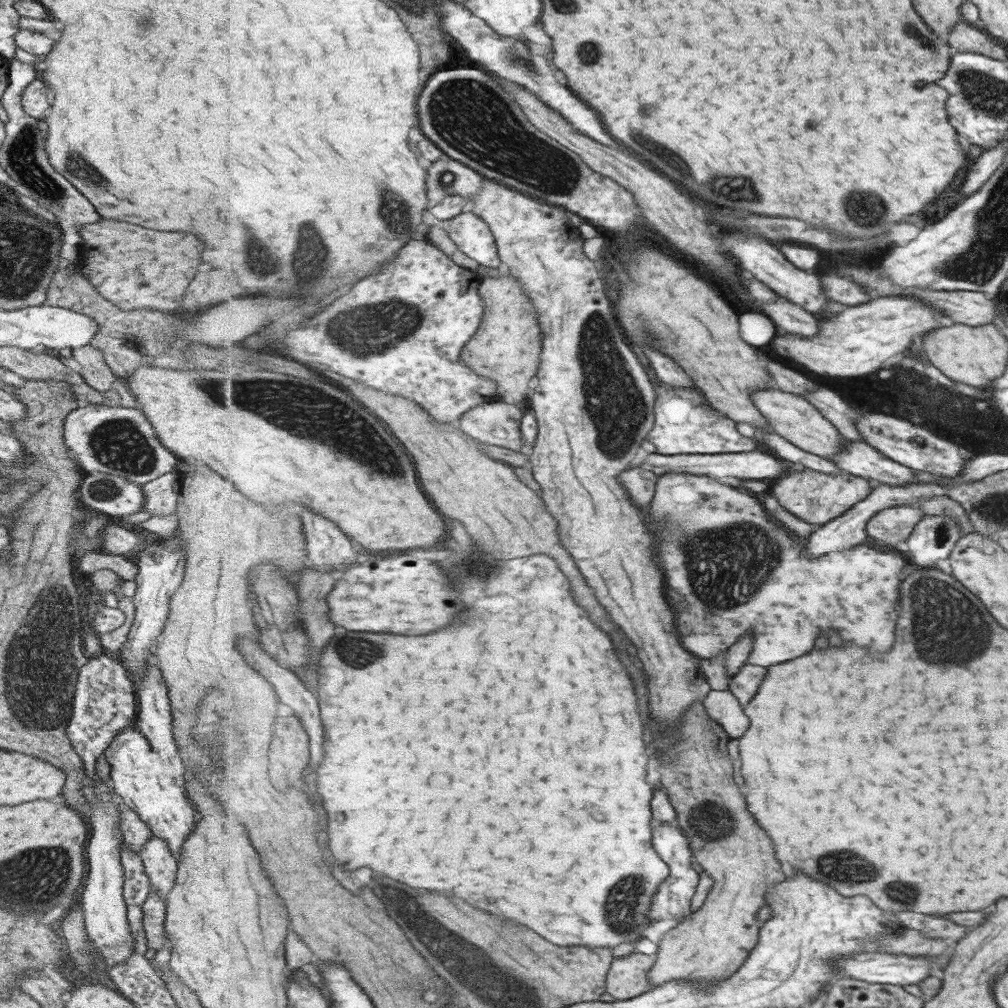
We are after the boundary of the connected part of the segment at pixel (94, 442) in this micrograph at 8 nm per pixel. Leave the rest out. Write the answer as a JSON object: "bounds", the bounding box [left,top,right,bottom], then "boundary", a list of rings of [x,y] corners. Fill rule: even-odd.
{"bounds":[62,403,177,485],"boundary":[[[109,403],[77,406],[64,418],[62,437],[79,468],[87,474],[98,472],[120,476],[138,485],[173,471],[177,459],[156,439],[150,422],[139,408],[111,406]]]}

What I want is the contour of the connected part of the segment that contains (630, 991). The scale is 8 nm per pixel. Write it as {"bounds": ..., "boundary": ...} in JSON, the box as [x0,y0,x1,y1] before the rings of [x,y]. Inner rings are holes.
{"bounds":[606,954,655,1000],"boundary":[[[633,954],[614,959],[608,974],[606,992],[617,1000],[631,1000],[652,988],[649,973],[655,964],[652,955]]]}

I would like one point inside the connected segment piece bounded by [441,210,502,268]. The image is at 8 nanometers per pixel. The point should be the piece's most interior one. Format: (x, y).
(470, 233)

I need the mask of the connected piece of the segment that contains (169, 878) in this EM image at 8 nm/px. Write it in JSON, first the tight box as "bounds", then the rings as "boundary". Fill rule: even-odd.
{"bounds":[138,834,177,900],"boundary":[[[150,834],[150,837],[142,844],[138,855],[142,860],[142,865],[144,866],[145,874],[148,876],[150,886],[155,887],[156,893],[164,900],[166,892],[169,892],[169,889],[173,886],[177,864],[177,861],[170,853],[167,843],[165,840]]]}

